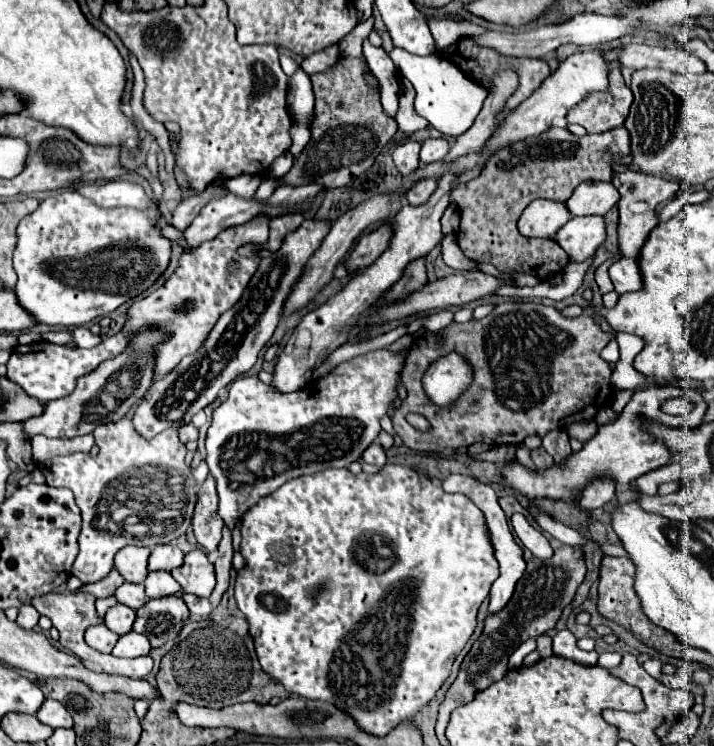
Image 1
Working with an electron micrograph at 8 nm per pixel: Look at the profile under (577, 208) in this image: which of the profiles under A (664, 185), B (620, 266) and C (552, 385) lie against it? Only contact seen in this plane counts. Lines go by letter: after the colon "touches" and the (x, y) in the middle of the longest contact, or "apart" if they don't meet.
A: touches (616, 190)
B: apart
C: apart

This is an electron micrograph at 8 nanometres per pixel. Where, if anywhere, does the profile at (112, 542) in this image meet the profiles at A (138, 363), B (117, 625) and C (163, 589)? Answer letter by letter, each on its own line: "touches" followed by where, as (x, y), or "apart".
A: touches (108, 423)
B: apart
C: apart

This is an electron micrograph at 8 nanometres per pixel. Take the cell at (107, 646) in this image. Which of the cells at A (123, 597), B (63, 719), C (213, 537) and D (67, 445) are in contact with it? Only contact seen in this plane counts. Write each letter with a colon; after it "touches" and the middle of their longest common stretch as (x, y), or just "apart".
A: apart
B: apart
C: apart
D: apart

